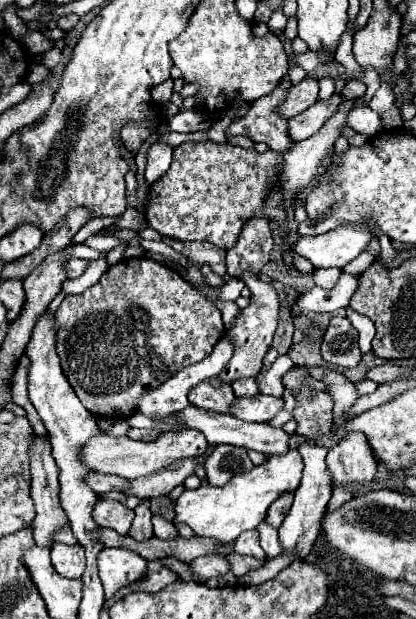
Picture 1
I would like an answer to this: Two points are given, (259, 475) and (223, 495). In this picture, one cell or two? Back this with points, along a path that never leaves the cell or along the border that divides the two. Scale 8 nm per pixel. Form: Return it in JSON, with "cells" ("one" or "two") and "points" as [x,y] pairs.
{"cells":"one","points":[[233,501]]}

